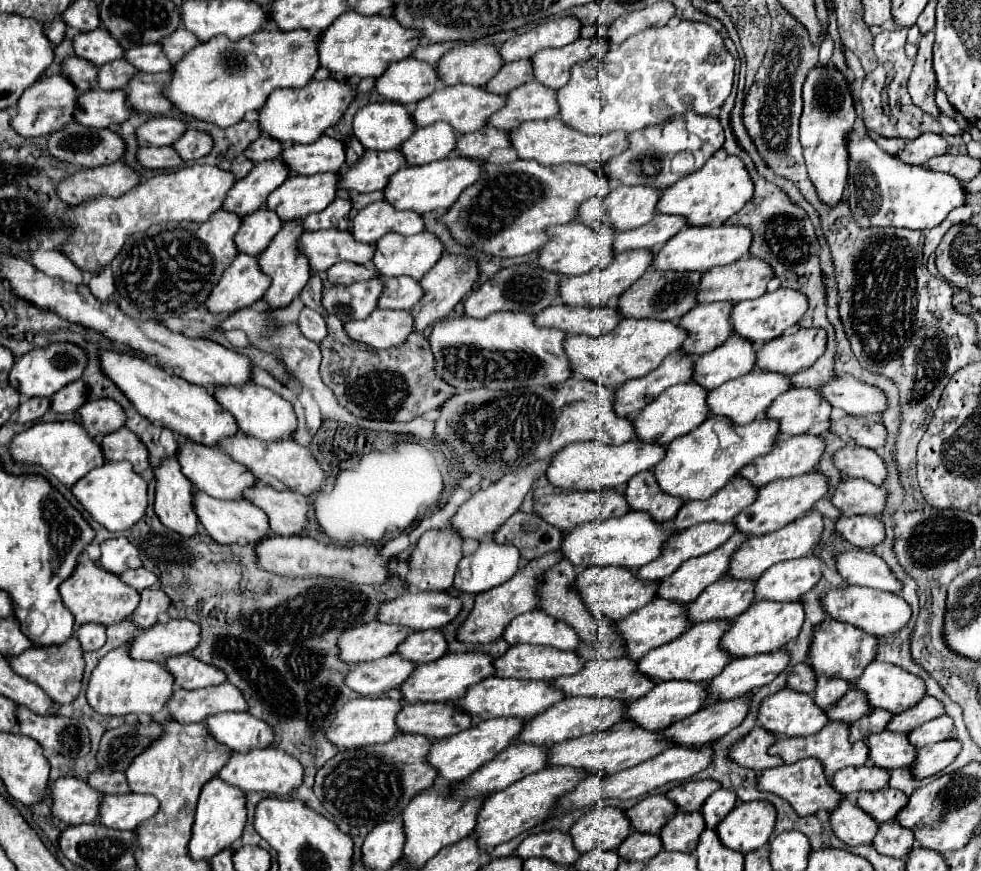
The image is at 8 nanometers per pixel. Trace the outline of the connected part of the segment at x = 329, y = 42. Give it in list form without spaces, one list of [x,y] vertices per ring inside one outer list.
[[[349,11],[341,15],[327,31],[319,35],[319,65],[327,67],[335,77],[379,77],[389,63],[407,59],[419,45],[421,33],[415,29],[403,29],[393,17],[359,15]]]

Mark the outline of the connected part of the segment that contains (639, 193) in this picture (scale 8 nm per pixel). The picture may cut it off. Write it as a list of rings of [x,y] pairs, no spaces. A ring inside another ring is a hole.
[[[619,185],[601,203],[597,199],[583,201],[583,205],[577,209],[575,221],[581,221],[583,225],[589,225],[591,229],[597,229],[601,223],[607,223],[611,229],[621,233],[625,229],[635,229],[635,227],[651,221],[655,217],[657,201],[659,201],[659,191],[657,189],[649,189],[649,187],[643,187],[643,185],[637,185],[637,187]]]

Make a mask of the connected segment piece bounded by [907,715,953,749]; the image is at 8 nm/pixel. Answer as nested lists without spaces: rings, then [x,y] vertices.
[[[943,715],[943,717],[937,717],[917,729],[913,729],[907,737],[909,737],[909,743],[913,743],[913,747],[919,749],[919,747],[937,743],[937,741],[945,741],[951,737],[951,733],[953,733],[953,719]]]

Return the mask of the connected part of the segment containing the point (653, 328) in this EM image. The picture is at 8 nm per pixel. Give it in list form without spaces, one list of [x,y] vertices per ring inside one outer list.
[[[621,319],[617,329],[601,337],[585,337],[585,335],[569,335],[563,341],[563,349],[567,353],[571,371],[589,379],[597,385],[617,389],[629,379],[637,379],[653,371],[669,353],[677,351],[685,341],[685,331],[671,321],[657,319]]]

